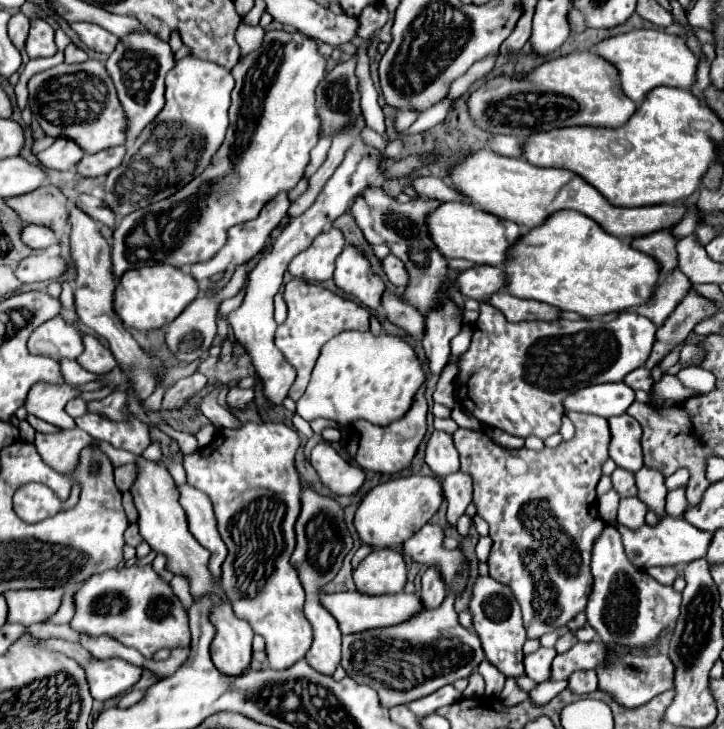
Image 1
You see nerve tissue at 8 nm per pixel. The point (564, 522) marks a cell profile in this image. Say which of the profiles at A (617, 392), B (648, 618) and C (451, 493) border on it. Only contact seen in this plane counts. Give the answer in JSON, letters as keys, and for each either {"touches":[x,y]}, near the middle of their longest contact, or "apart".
{"A":{"touches":[587,413]},"B":{"touches":[590,567]},"C":{"touches":[472,481]}}

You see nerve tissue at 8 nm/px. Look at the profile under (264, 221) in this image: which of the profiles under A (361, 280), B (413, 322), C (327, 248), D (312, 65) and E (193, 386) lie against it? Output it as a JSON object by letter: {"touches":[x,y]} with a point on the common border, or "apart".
{"A":"apart","B":"apart","C":"apart","D":{"touches":[236,225]},"E":"apart"}

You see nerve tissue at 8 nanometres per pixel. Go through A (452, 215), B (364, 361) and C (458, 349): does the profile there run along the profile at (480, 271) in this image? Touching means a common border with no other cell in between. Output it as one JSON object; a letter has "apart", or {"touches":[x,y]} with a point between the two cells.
{"A":{"touches":[488,264]},"B":"apart","C":"apart"}

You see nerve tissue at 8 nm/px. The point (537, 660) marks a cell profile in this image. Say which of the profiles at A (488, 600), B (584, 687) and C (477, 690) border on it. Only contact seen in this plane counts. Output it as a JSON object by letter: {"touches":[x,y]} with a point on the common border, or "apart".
{"A":{"touches":[524,665]},"B":"apart","C":"apart"}

